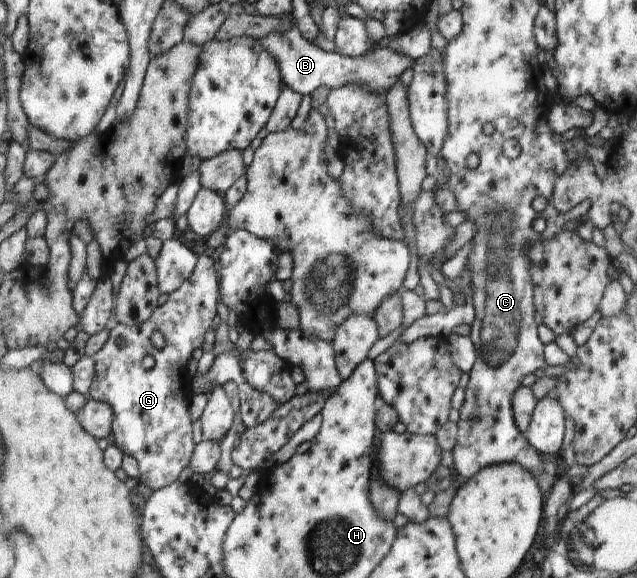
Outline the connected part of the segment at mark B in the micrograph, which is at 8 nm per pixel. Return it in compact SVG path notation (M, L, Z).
M296 26L285 32L269 34L258 41L263 50L269 52L279 66L283 85L301 96L311 95L321 86L327 86L331 90L347 84L361 84L363 90L367 88L369 92L385 94L399 80L405 70L413 66L413 62L407 56L397 54L388 47L371 49L365 56L353 58L341 56L336 52L325 52L315 43L303 38L301 30Z

